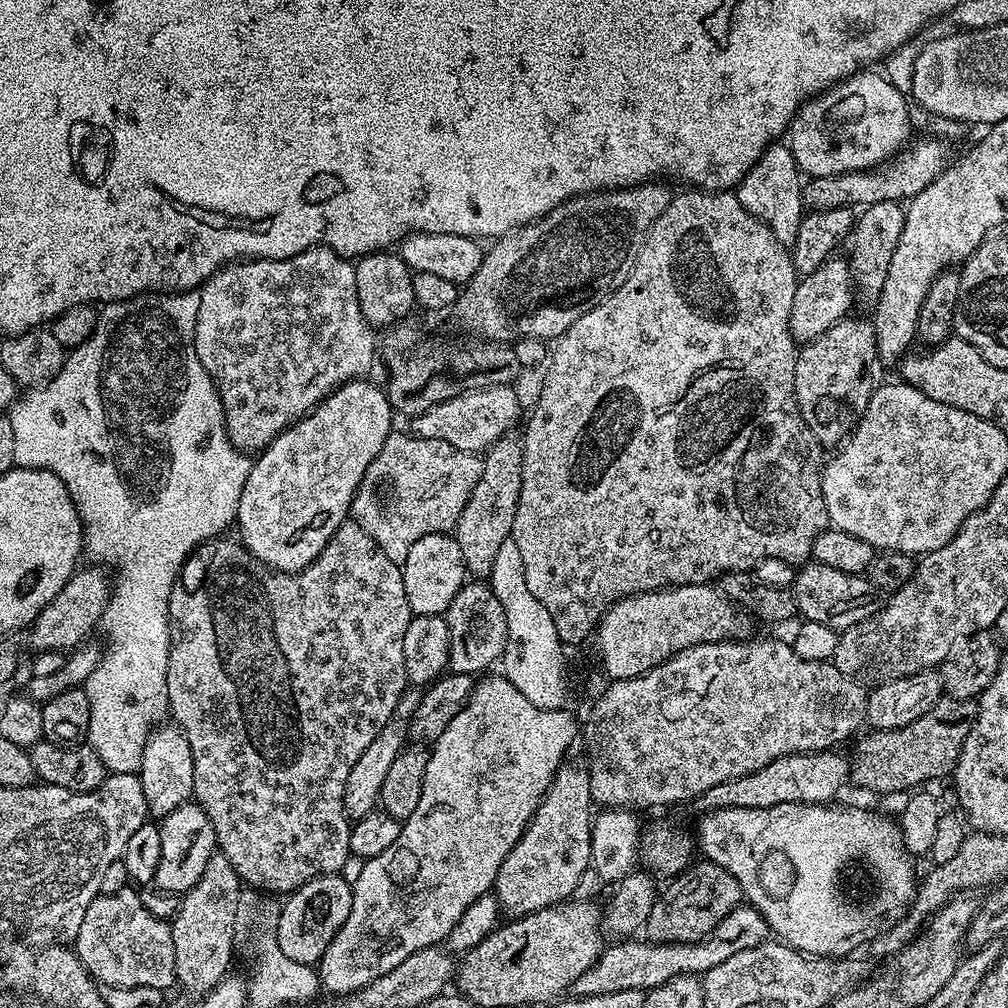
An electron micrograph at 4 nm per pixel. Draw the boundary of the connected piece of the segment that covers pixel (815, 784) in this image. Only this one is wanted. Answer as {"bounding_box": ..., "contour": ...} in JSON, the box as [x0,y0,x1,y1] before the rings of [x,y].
{"bounding_box":[698,750,850,809],"contour":[[[840,750],[822,752],[795,752],[793,756],[783,756],[754,774],[734,778],[706,790],[698,797],[701,809],[713,808],[773,808],[779,804],[828,804],[837,799],[840,787],[850,780],[850,760]]]}

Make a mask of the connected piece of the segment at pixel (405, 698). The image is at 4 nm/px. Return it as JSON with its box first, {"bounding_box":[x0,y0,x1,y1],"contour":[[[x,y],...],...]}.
{"bounding_box":[343,686,423,821],"contour":[[[412,686],[405,689],[402,698],[398,700],[398,705],[394,708],[390,721],[378,732],[378,737],[370,742],[370,746],[362,752],[362,757],[358,758],[354,766],[350,768],[343,794],[343,806],[351,821],[375,811],[386,775],[390,772],[391,763],[404,750],[407,743],[405,740],[408,739],[411,731],[413,714],[417,712],[418,706],[422,703],[423,691],[419,687]]]}

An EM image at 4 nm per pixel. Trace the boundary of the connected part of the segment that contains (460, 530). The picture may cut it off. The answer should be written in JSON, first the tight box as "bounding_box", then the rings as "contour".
{"bounding_box":[454,434,524,578],"contour":[[[512,434],[504,436],[483,453],[478,482],[466,506],[462,506],[462,514],[458,514],[454,535],[458,542],[458,550],[462,550],[464,571],[472,578],[491,577],[494,558],[498,558],[502,542],[509,540],[512,535],[514,510],[518,510],[518,494],[522,490],[524,457],[524,445],[514,437]]]}

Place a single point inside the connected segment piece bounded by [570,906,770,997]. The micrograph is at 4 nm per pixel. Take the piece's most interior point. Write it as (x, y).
(632, 963)

